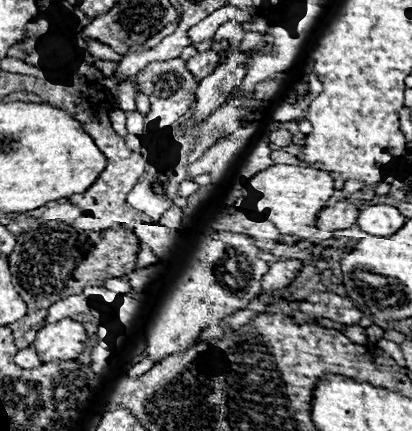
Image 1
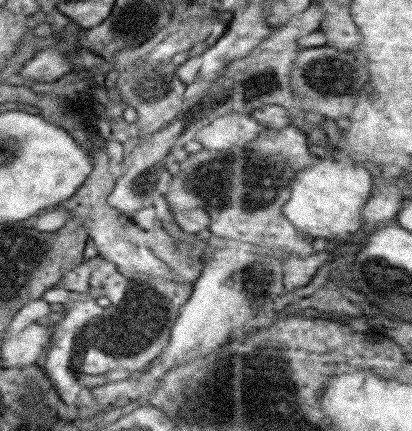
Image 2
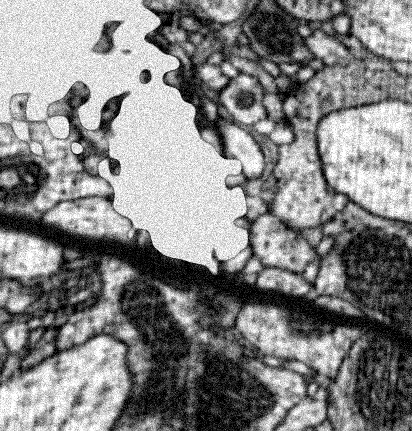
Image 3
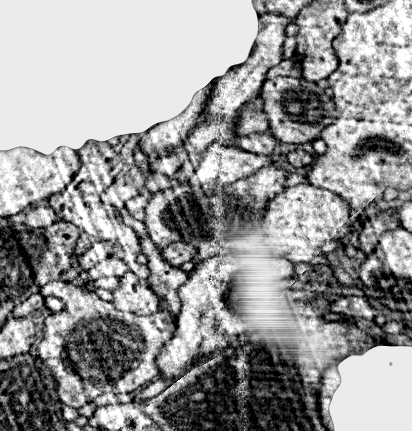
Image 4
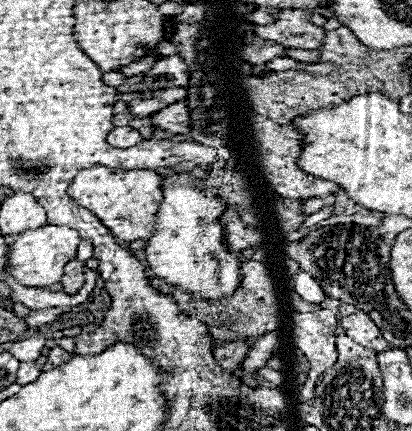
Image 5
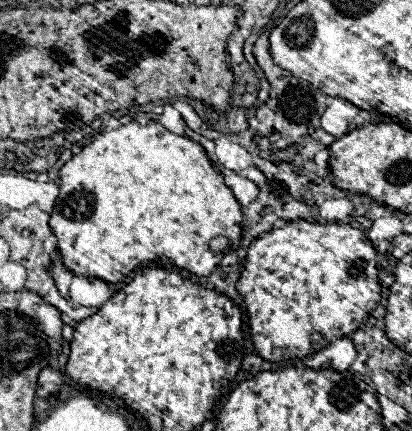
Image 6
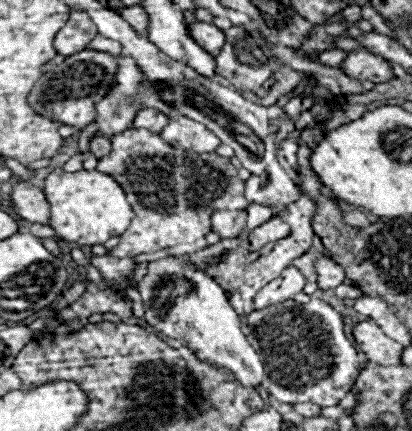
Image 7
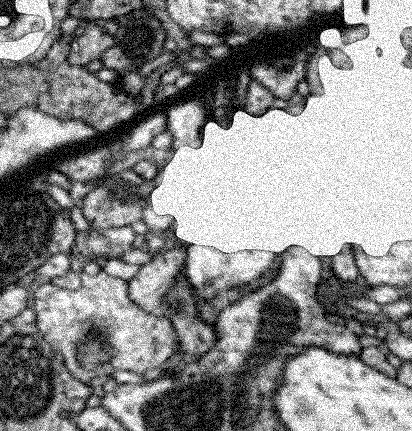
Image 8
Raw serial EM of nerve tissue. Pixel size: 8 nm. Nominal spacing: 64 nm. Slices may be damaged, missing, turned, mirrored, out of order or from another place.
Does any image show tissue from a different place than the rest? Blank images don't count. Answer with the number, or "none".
6

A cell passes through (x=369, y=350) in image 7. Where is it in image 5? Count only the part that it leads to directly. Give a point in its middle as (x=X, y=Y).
(x=357, y=327)

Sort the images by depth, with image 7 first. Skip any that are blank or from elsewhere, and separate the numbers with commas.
7, 2, 1, 4, 3, 8, 5

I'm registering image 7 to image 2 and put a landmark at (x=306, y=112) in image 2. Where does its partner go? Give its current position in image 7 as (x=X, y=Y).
(x=111, y=116)

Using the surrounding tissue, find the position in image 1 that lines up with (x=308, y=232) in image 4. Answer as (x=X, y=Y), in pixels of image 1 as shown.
(x=285, y=205)

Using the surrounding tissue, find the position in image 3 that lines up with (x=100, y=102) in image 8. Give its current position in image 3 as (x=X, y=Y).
(x=314, y=97)

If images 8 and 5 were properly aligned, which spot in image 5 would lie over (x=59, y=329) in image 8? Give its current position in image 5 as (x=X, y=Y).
(x=313, y=353)

